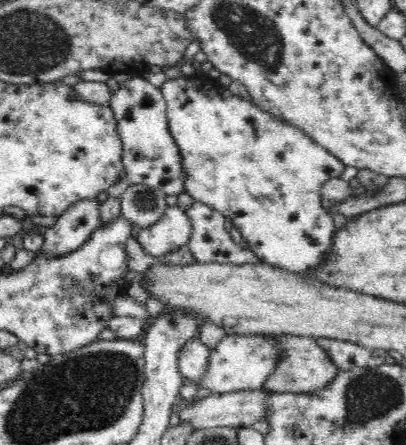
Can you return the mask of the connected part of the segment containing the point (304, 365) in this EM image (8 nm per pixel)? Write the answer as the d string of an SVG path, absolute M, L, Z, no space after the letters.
M280 333L278 335L268 334L269 340L273 340L275 348L277 348L277 361L272 372L267 376L262 388L271 392L308 392L314 389L320 389L325 384L328 384L338 372L337 368L333 366L332 361L326 354L326 351L316 342L315 338L307 336L296 336L294 333Z

